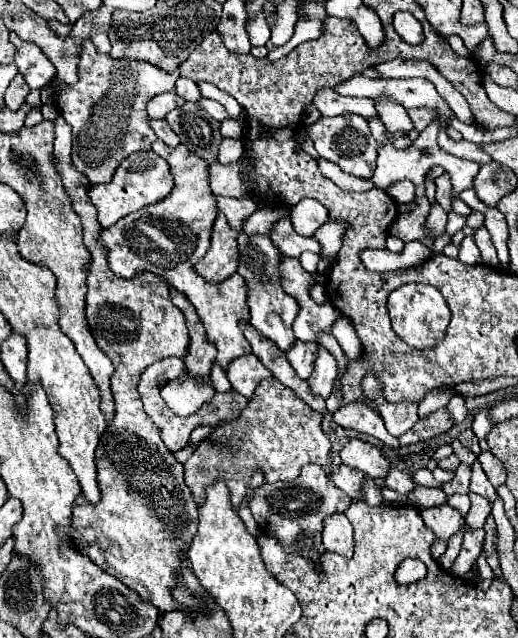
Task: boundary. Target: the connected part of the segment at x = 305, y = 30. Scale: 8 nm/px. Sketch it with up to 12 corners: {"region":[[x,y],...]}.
{"region":[[298,21],[292,39],[274,47],[270,61],[286,57],[298,43],[316,39],[322,21]]}

